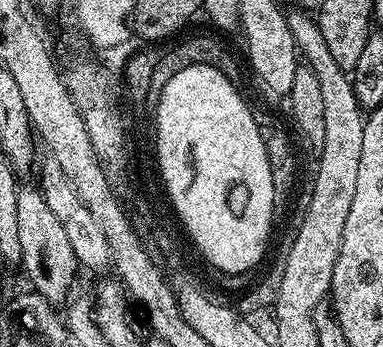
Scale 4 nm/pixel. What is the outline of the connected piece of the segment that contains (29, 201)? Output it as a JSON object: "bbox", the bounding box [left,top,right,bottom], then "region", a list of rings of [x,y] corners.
{"bbox":[17,184,81,307],"region":[[[20,184],[17,188],[17,236],[21,239],[21,268],[31,280],[30,288],[43,295],[54,307],[59,307],[67,300],[71,276],[80,272],[81,266],[73,255],[73,247],[60,221],[53,216],[49,203],[45,203],[42,189],[31,185]]]}

